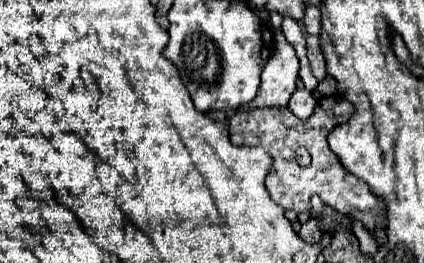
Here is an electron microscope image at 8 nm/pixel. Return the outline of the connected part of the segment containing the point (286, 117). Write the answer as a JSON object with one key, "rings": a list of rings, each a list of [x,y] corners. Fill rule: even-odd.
{"rings":[[[323,96],[319,98],[315,112],[309,120],[299,120],[291,114],[289,108],[251,108],[245,112],[237,112],[235,116],[229,118],[229,138],[233,144],[243,144],[243,146],[261,146],[265,148],[271,158],[275,160],[273,170],[267,174],[267,190],[273,198],[273,202],[281,204],[285,210],[309,210],[309,200],[313,196],[319,196],[327,206],[335,206],[337,200],[343,200],[345,204],[345,214],[351,220],[359,220],[377,240],[377,246],[383,246],[387,242],[385,228],[387,228],[387,214],[385,214],[385,204],[375,196],[365,180],[357,180],[351,172],[343,168],[339,158],[331,152],[327,144],[327,136],[349,120],[355,112],[355,106],[345,100],[343,96]],[[297,146],[305,146],[307,152],[311,154],[311,164],[309,166],[299,166],[295,150]]]}

